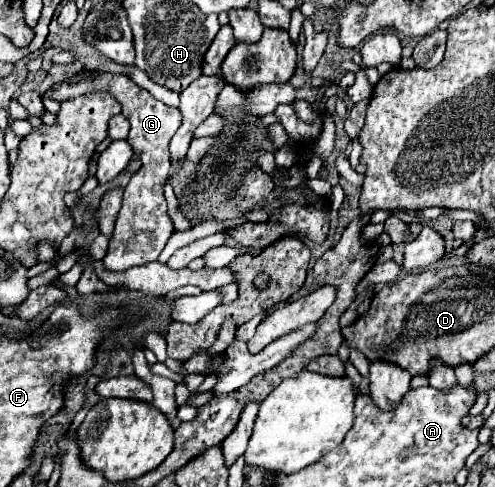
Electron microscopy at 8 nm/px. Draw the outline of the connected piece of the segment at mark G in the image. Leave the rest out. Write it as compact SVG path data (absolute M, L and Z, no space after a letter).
M84 71L84 77L60 81L52 85L44 97L46 99L56 99L56 101L66 101L72 97L80 97L86 93L96 93L96 91L108 91L112 97L118 99L122 105L122 115L130 121L130 133L128 133L128 143L132 145L134 153L140 155L142 167L132 175L130 183L124 187L124 197L122 197L122 207L116 219L114 235L110 239L110 247L106 257L102 259L104 269L108 271L124 271L134 265L144 265L148 261L156 261L158 255L162 253L166 241L174 233L174 225L166 213L166 197L164 197L164 183L170 173L170 161L168 161L168 141L174 137L182 123L182 115L176 107L168 107L166 103L158 101L152 97L146 89L138 87L130 77L118 73L108 73L108 71Z

